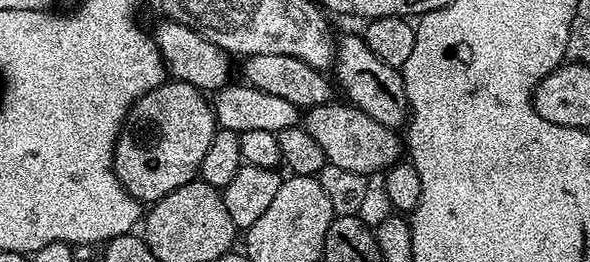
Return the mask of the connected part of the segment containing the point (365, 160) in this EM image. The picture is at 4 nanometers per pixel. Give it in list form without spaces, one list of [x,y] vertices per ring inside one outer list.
[[[352,103],[337,104],[315,106],[303,117],[303,128],[309,132],[311,139],[315,139],[315,143],[319,143],[319,147],[323,147],[326,162],[346,171],[372,175],[380,174],[402,160],[401,141],[390,126],[371,119],[371,115],[356,109]]]

